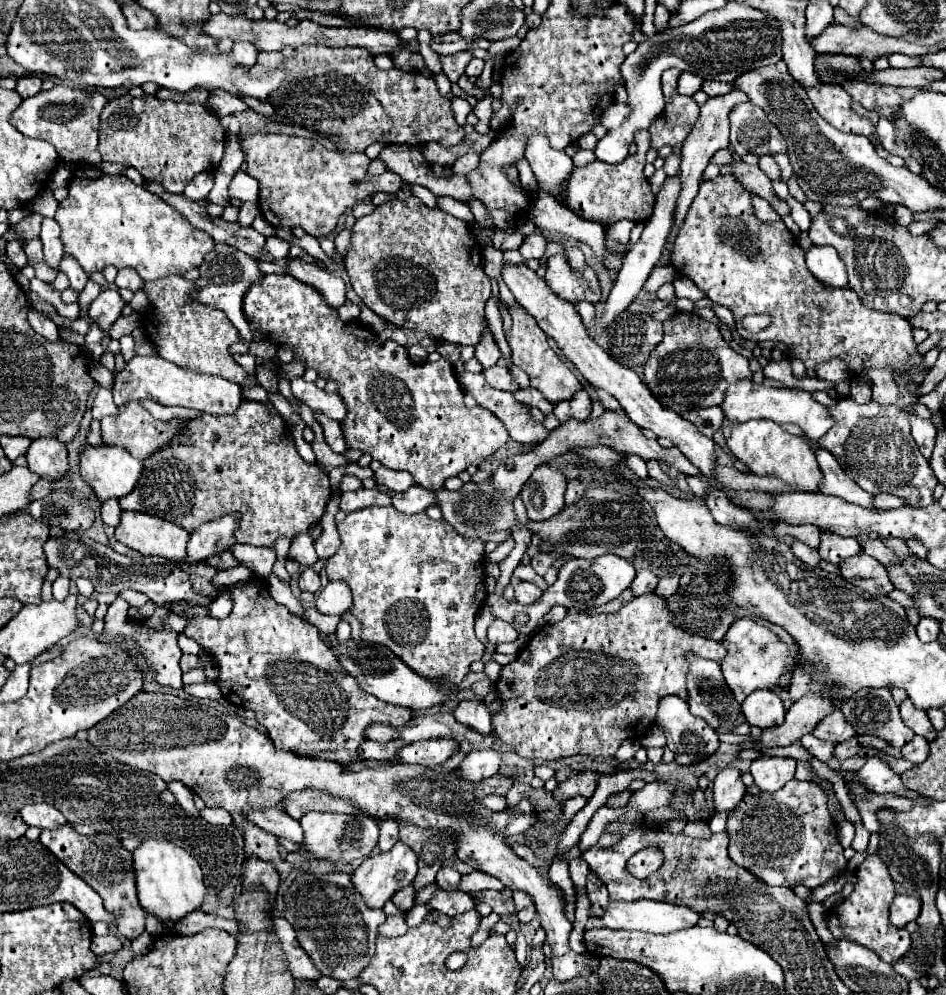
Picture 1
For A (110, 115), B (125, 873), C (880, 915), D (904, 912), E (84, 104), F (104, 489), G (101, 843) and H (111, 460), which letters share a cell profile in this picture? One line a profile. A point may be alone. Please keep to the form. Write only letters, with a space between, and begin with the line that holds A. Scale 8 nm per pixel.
A
B G
C
D
E
F H

